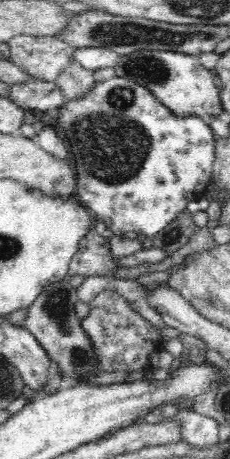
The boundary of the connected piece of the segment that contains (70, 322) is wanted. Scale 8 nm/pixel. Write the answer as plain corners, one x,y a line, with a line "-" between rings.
68,278
64,279
62,281
54,282
53,284
50,284
50,285
48,285
48,287
46,287
46,289
36,298
36,301
34,301
34,303
32,305
30,305
30,307
27,307
26,320
25,320
25,323
22,326
26,330
28,330
38,340
38,342
40,342
40,346
42,346
42,348
44,348
44,350
46,350
46,352
48,352
48,356
50,356
50,360
54,361
54,363
57,363
59,369
61,370
62,377
64,377
64,376
66,376
66,377
72,377
72,379
76,379
77,380
77,383
88,383
88,384
94,385
93,383
90,383
90,379
93,378
98,371
100,371
100,369
97,369
97,365
99,364
99,361
98,361
97,355
95,355
95,349
94,349
93,343
90,341
90,338
87,337
86,332
84,331
84,328
81,326
81,321
78,319
78,316
76,316
76,309
74,308
74,305
76,305
76,302
78,300
79,300
79,297
77,296
77,289
74,288
70,284
70,281
69,281

